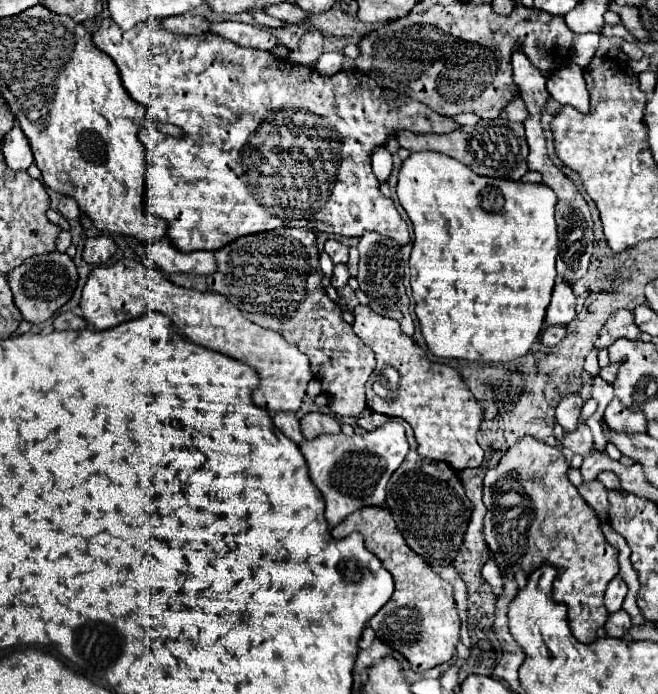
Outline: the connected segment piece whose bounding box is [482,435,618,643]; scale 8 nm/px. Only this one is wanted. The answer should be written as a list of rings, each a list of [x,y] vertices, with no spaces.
[[[524,435],[522,439],[518,439],[518,443],[512,445],[512,447],[504,453],[504,457],[500,459],[500,463],[498,463],[496,467],[492,467],[492,469],[486,471],[486,477],[484,477],[484,491],[482,491],[482,495],[484,495],[484,505],[486,505],[486,509],[488,509],[488,513],[486,513],[486,517],[484,517],[484,539],[486,539],[488,549],[490,549],[492,553],[496,553],[496,559],[498,559],[502,577],[514,577],[514,573],[520,571],[520,569],[526,571],[526,573],[532,573],[532,571],[534,571],[536,567],[540,567],[542,563],[552,563],[552,565],[558,569],[558,575],[556,575],[556,579],[554,579],[554,599],[568,605],[568,621],[570,621],[570,629],[572,629],[574,637],[576,637],[578,641],[582,641],[582,643],[590,643],[590,641],[594,641],[594,639],[598,637],[600,629],[604,627],[604,623],[606,623],[606,619],[608,619],[608,611],[606,611],[606,607],[604,607],[604,603],[602,603],[602,595],[604,595],[604,591],[606,591],[610,579],[614,579],[614,577],[618,575],[618,549],[616,549],[614,545],[608,543],[608,539],[604,537],[604,533],[602,533],[602,529],[600,529],[600,521],[598,521],[596,511],[582,499],[582,495],[578,493],[578,489],[570,483],[570,479],[568,479],[568,469],[570,469],[570,463],[566,461],[566,457],[562,455],[562,451],[560,451],[558,447],[546,445],[544,441],[540,441],[540,439],[532,437],[532,435]]]

